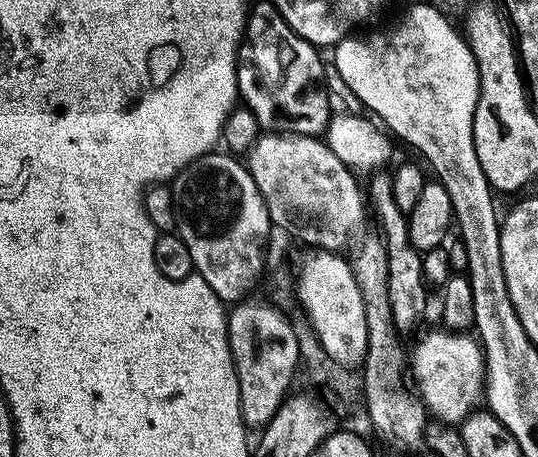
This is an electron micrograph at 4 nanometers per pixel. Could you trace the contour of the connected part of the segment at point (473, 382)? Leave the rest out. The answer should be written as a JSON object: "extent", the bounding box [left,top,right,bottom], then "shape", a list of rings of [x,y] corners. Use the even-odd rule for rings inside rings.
{"extent":[411,329,485,424],"shape":[[[440,329],[418,340],[413,350],[411,378],[417,381],[415,390],[426,411],[432,417],[434,414],[438,423],[460,424],[468,414],[474,413],[482,405],[485,393],[485,352],[472,333]]]}

